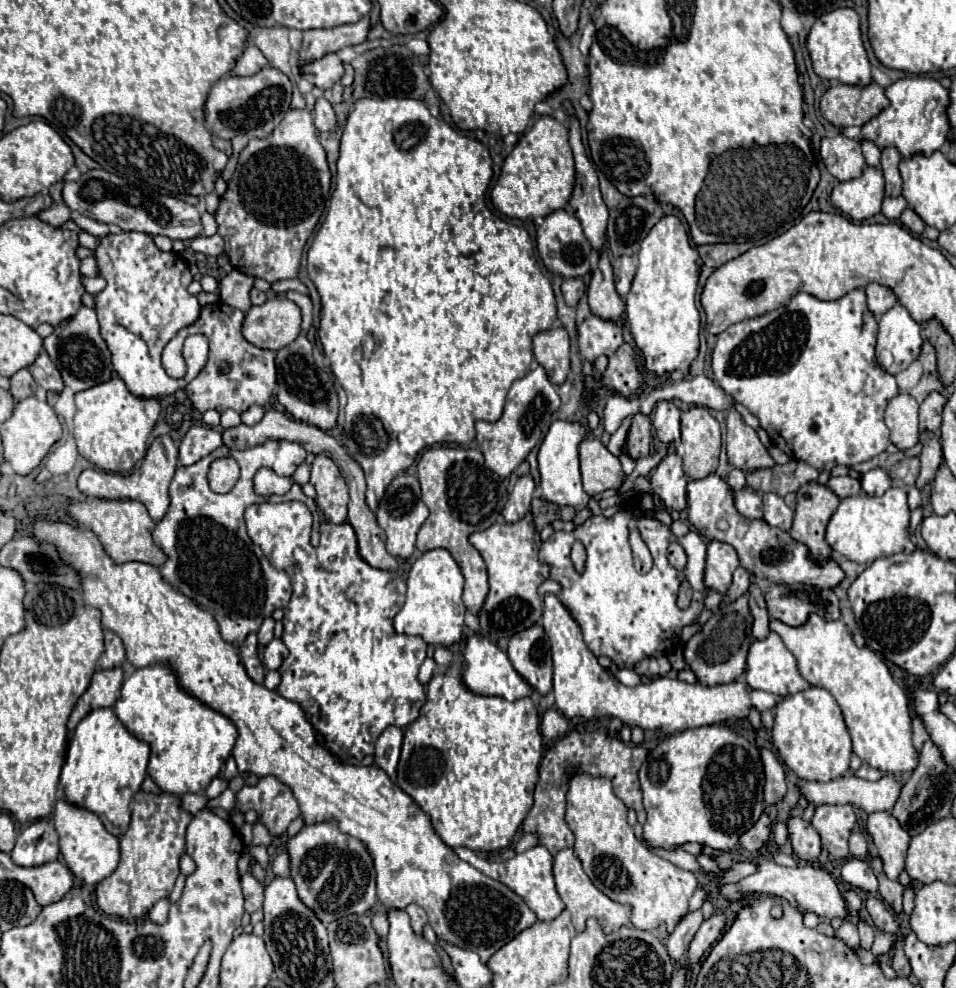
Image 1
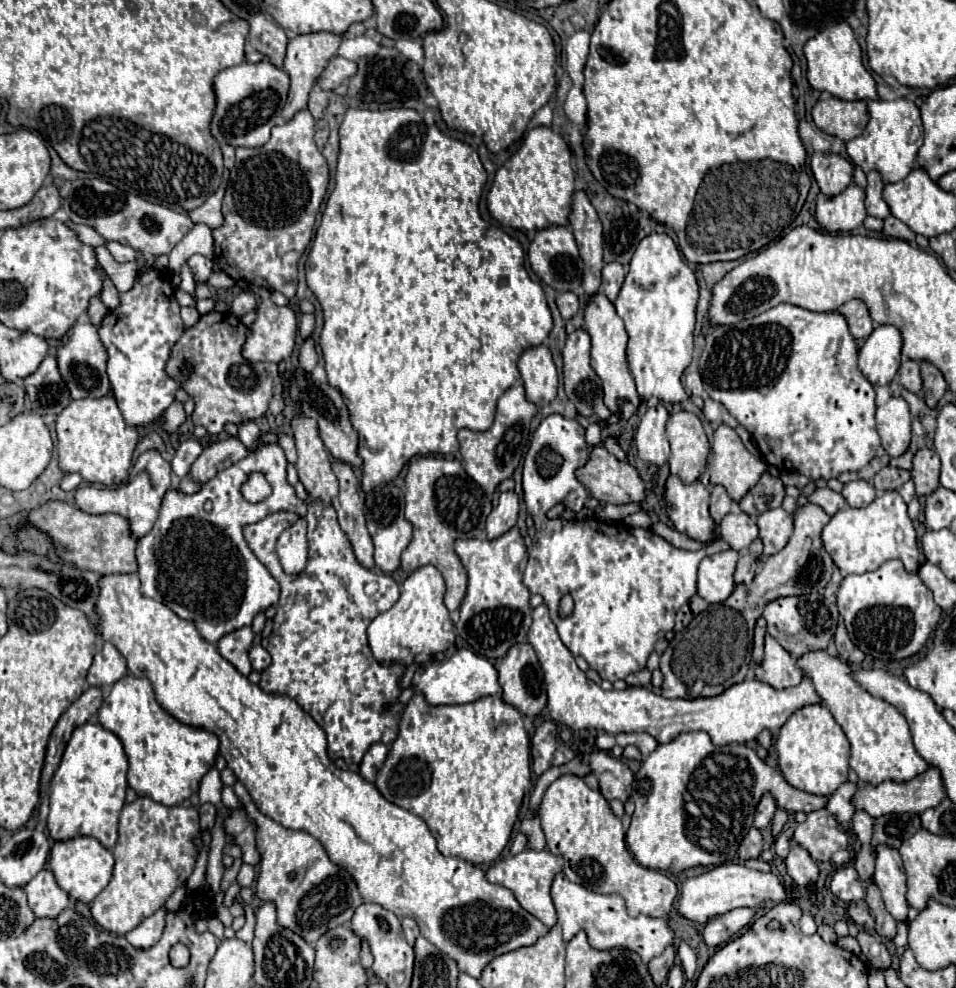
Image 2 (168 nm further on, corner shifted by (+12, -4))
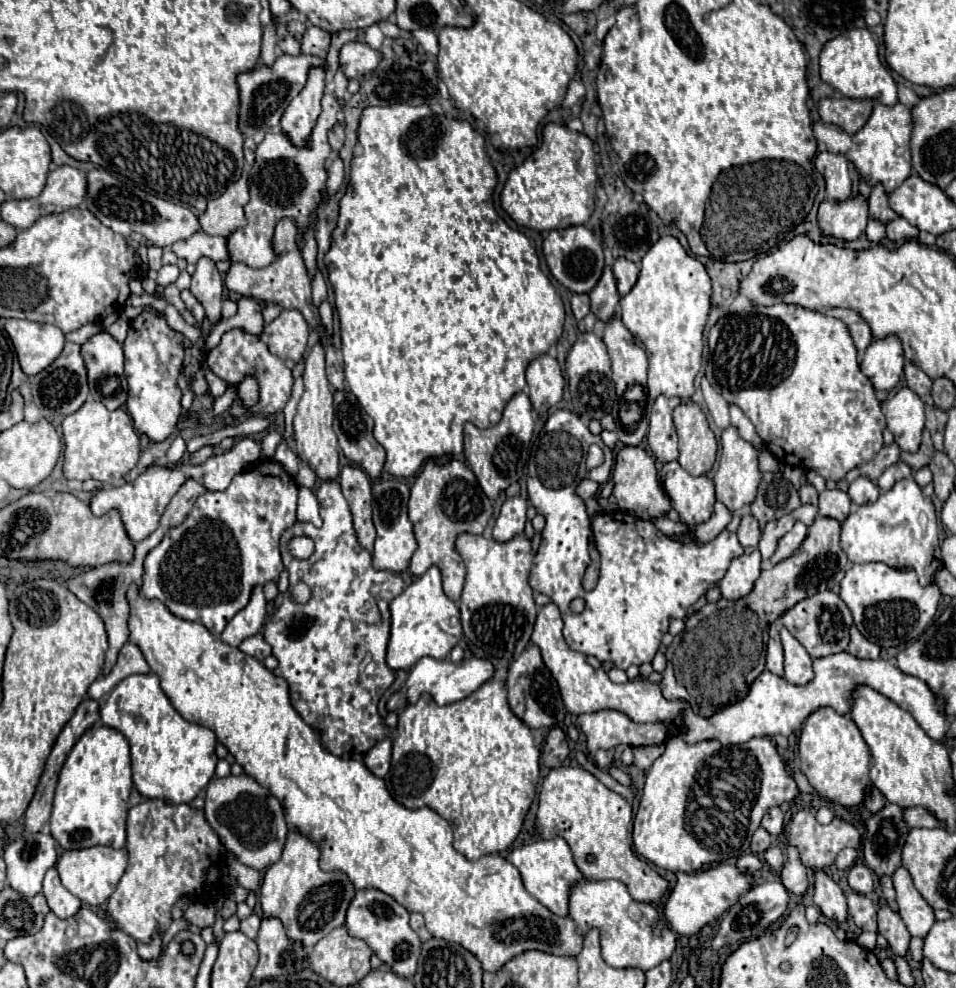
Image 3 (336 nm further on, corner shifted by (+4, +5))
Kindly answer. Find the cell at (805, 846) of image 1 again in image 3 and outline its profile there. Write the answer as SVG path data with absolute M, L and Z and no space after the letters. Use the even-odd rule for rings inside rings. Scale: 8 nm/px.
M822 869L814 871L814 905L820 907L820 911L834 923L844 923L848 917L846 897L842 889Z

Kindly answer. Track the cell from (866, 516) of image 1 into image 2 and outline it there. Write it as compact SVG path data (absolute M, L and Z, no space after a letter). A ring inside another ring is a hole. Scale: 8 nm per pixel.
M896 490L884 492L866 508L846 508L830 518L822 532L826 552L842 574L862 574L880 568L888 560L902 560L908 572L920 568L920 548L916 528L906 512L906 502Z

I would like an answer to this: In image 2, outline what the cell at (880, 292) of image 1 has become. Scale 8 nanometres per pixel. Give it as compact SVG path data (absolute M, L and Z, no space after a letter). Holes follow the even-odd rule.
M850 300L844 306L840 306L836 312L846 318L848 330L854 336L856 344L864 342L870 336L870 332L874 330L874 324L872 324L872 320L868 316L868 308L860 300Z

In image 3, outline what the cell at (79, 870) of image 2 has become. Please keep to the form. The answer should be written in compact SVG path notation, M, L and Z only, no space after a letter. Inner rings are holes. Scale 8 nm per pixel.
M96 845L96 847L88 847L88 849L78 849L78 851L64 851L56 863L56 869L60 873L62 885L70 893L74 893L80 901L84 901L88 905L100 905L112 895L114 887L118 885L124 869L126 869L126 863L128 863L128 853L124 849Z

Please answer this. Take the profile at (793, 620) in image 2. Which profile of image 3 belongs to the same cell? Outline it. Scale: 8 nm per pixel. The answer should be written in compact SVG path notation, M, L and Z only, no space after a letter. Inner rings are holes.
M824 591L812 597L806 597L798 601L792 609L784 611L784 615L780 617L780 623L798 639L798 643L810 653L810 657L824 657L838 651L846 651L848 639L850 639L852 613L836 593Z

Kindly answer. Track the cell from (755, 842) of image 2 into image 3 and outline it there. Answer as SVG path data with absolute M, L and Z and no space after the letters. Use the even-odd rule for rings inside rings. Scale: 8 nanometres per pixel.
M758 827L758 829L754 831L754 835L752 835L752 845L750 845L752 853L762 855L770 845L772 845L772 837L770 837L770 833L768 833L764 827Z

